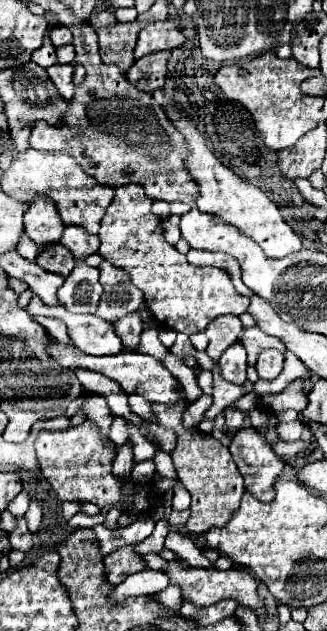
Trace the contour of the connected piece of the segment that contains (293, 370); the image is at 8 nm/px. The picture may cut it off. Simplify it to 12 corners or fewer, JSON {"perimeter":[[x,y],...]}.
{"perimeter":[[285,355],[285,367],[273,381],[257,381],[255,393],[279,393],[293,379],[311,377],[295,355]]}

